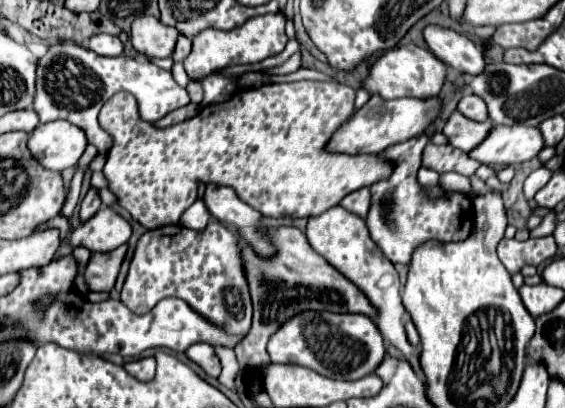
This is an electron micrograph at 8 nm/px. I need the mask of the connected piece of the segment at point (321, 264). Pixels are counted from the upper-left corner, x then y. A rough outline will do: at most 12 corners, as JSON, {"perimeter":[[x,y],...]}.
{"perimeter":[[296,227],[272,259],[240,241],[254,319],[234,349],[242,369],[270,365],[266,343],[306,309],[376,307]]}

